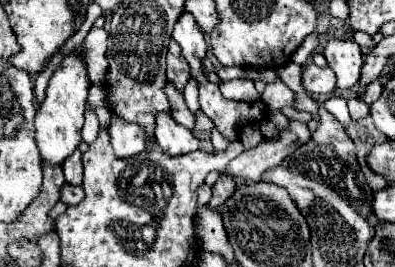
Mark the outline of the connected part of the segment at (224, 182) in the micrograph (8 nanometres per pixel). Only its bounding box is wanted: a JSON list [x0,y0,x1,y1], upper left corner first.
[209,175,235,209]

